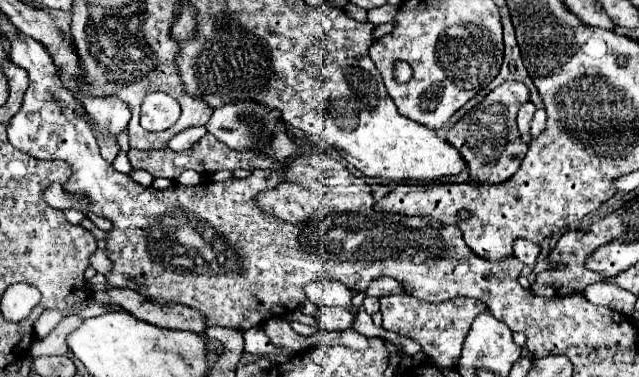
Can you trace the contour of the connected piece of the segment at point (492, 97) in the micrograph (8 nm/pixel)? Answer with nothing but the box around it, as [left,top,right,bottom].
[447,80,529,184]

